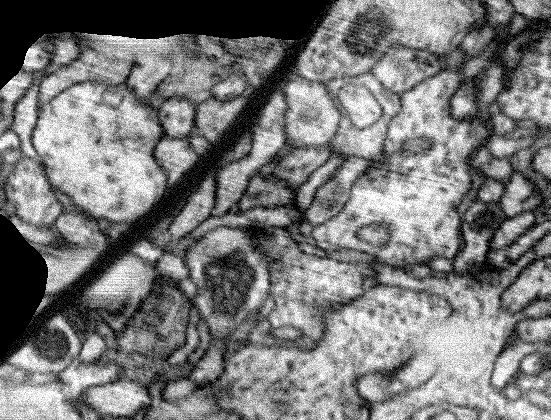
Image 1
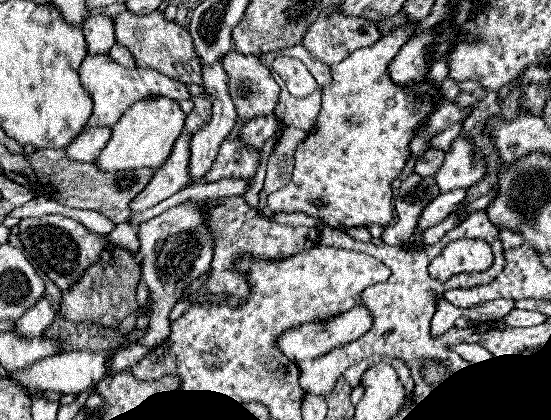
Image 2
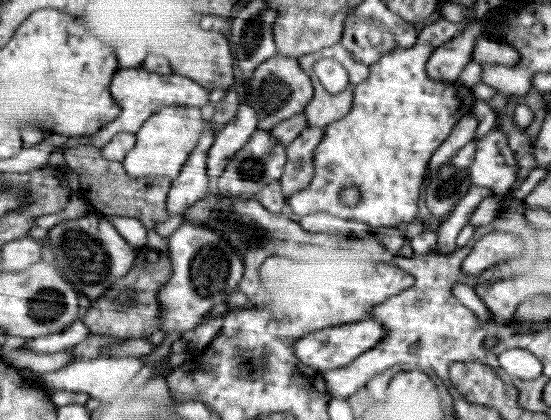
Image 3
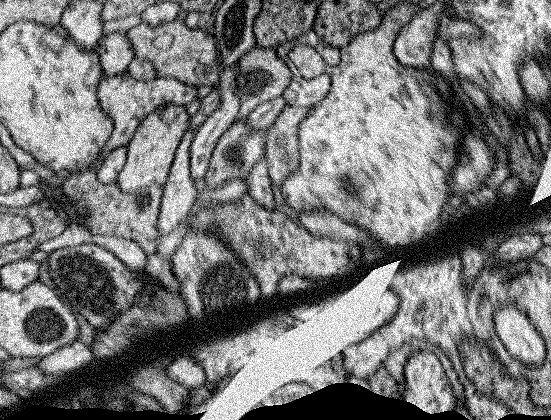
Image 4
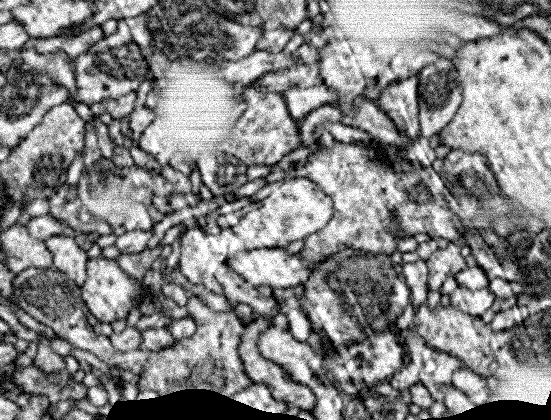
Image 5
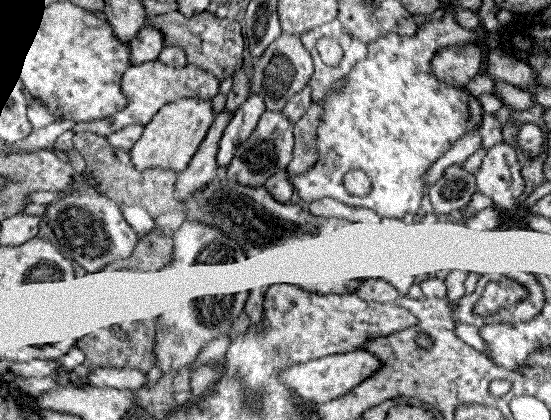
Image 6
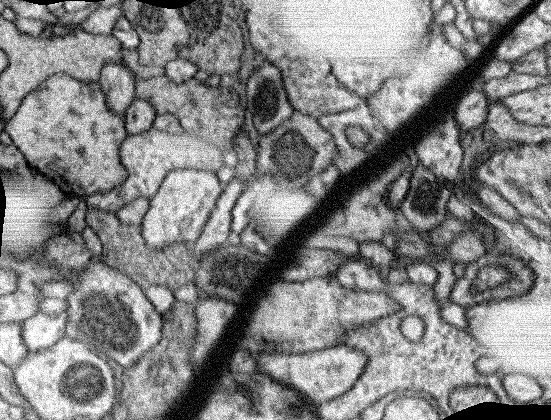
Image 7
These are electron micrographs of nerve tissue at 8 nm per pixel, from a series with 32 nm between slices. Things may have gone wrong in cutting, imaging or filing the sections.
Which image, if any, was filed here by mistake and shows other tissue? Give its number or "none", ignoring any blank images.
5

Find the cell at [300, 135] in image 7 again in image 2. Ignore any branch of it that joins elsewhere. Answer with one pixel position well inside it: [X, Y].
[253, 88]

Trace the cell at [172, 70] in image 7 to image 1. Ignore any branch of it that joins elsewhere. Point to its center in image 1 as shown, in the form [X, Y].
[229, 89]

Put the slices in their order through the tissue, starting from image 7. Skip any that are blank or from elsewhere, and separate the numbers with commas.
7, 6, 3, 4, 2, 1

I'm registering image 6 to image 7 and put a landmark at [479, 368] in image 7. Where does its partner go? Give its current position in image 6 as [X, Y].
[491, 390]

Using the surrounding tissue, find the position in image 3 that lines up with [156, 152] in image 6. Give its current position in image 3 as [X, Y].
[148, 162]

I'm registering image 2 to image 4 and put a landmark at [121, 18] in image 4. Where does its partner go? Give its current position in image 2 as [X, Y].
[105, 4]

